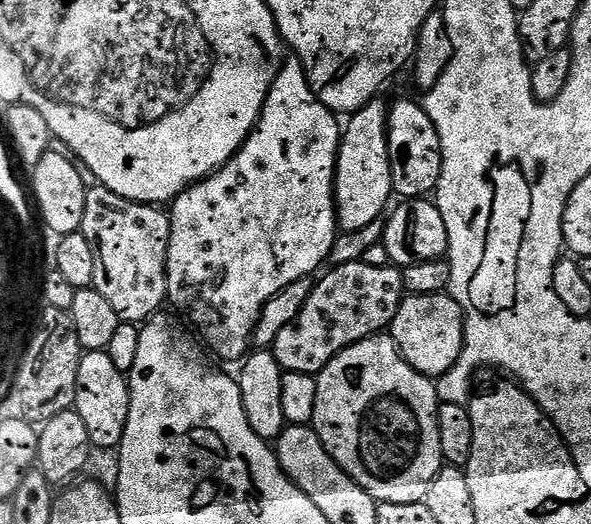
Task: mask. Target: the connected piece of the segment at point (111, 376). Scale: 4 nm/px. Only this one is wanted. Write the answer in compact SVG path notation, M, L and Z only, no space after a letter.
M106 350L86 351L81 360L81 368L77 368L77 396L74 409L81 416L85 428L89 432L89 440L96 451L114 451L121 444L125 436L125 424L129 420L129 400L131 399L131 387L128 375L117 372L113 360L109 360Z

